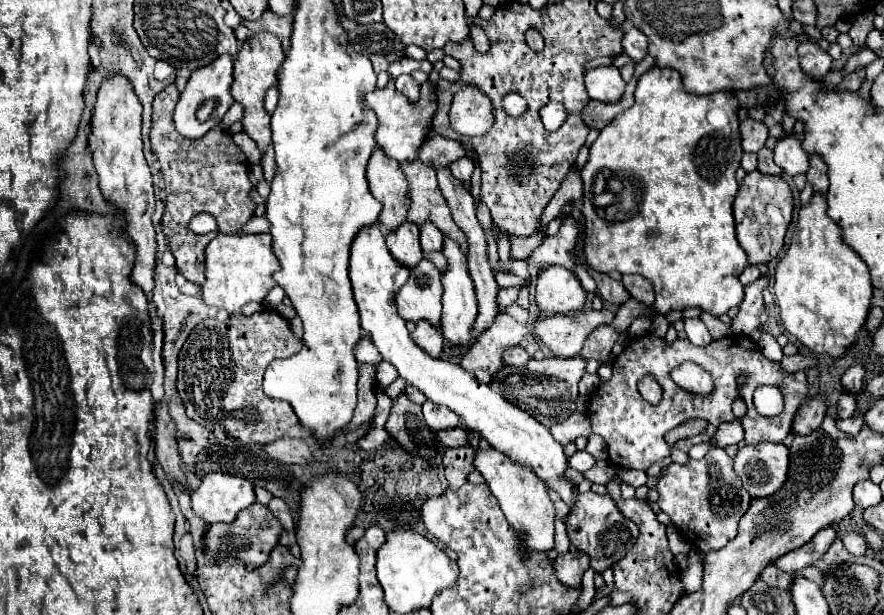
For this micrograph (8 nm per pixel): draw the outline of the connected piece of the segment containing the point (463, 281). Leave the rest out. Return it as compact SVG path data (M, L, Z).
M444 235L442 255L446 257L446 267L440 271L440 281L442 281L442 289L444 289L444 293L442 293L442 317L440 317L442 335L450 343L454 343L456 347L466 347L472 341L470 327L476 319L474 283L472 283L472 277L468 273L468 261L466 261L466 255L464 255L462 247L454 239L450 239L448 235Z

